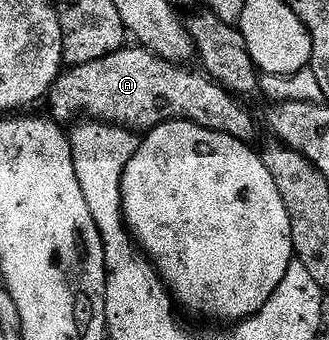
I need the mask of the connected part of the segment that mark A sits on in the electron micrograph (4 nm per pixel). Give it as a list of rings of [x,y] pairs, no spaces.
[[[130,44],[100,60],[63,69],[50,87],[49,113],[62,124],[85,116],[90,120],[113,122],[135,132],[149,132],[165,122],[181,120],[233,138],[250,140],[254,134],[254,118],[242,103],[245,101],[219,86],[201,69],[190,68]]]

